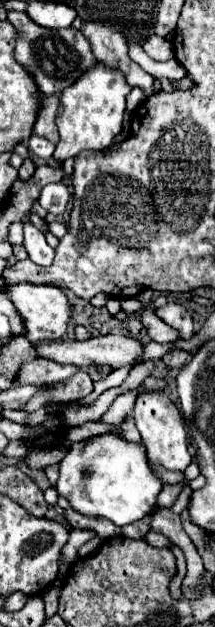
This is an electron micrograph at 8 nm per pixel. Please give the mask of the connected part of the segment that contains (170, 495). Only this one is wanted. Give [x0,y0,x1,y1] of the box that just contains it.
[157,481,189,507]

